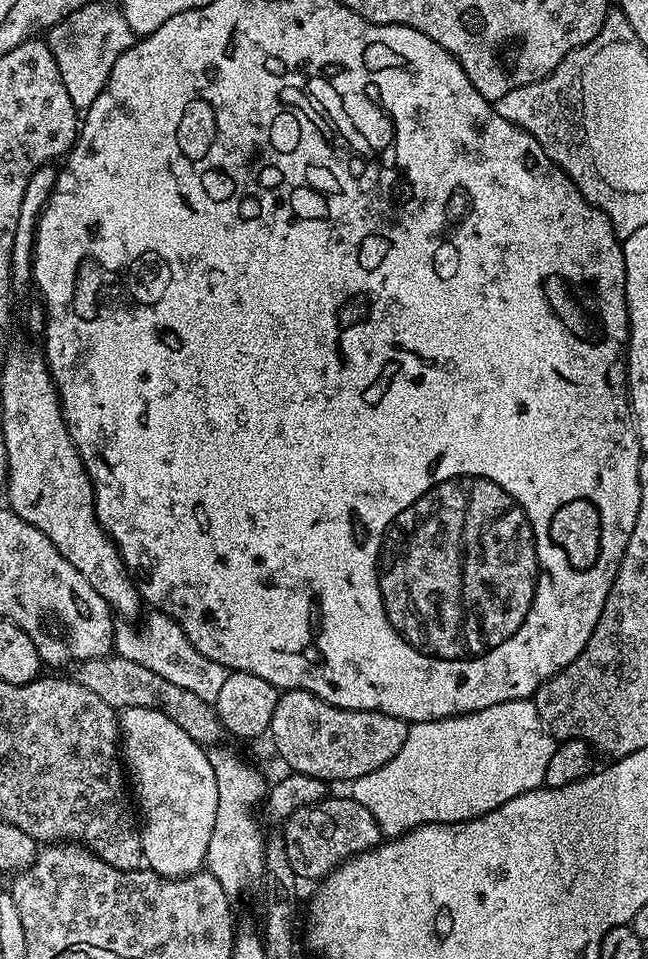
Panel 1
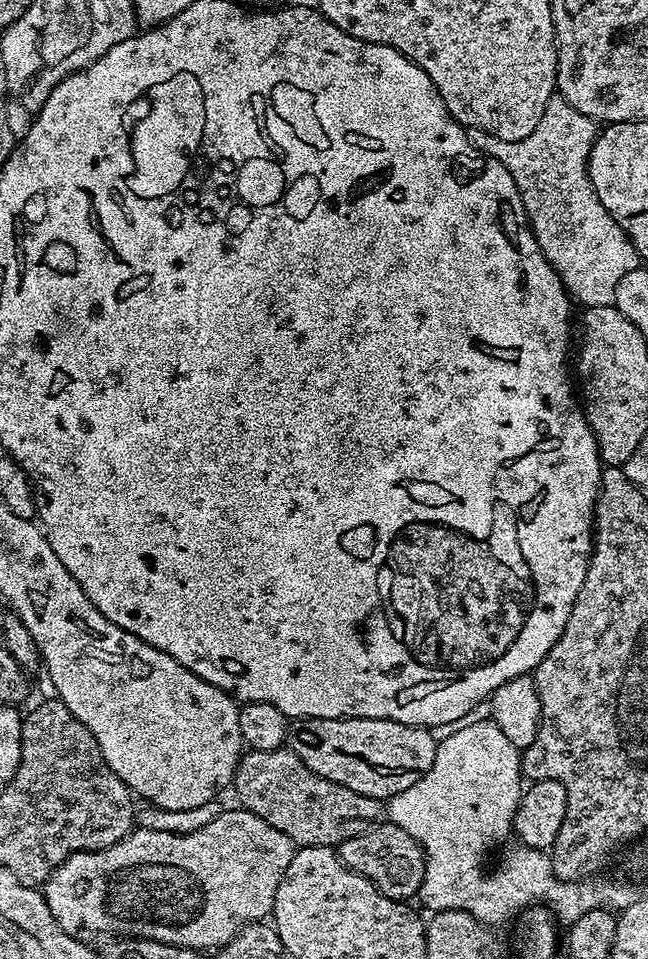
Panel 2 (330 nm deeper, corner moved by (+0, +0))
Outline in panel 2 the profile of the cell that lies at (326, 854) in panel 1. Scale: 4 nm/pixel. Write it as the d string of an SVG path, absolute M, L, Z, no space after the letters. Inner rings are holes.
M387 822L370 829L358 838L350 838L338 845L340 861L350 870L362 874L378 891L391 900L411 901L419 893L424 877L424 851L402 826Z

